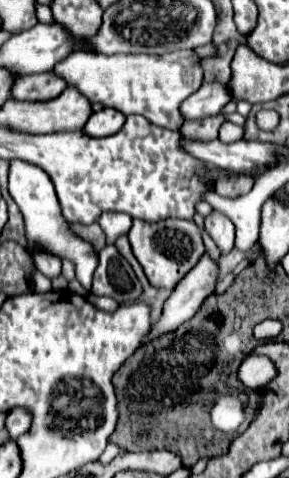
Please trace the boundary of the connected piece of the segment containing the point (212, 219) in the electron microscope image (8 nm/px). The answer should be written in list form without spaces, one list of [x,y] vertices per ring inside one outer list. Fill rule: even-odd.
[[[213,210],[205,218],[205,230],[211,234],[211,238],[219,246],[221,254],[227,254],[233,248],[233,242],[235,242],[235,226],[221,212]]]

